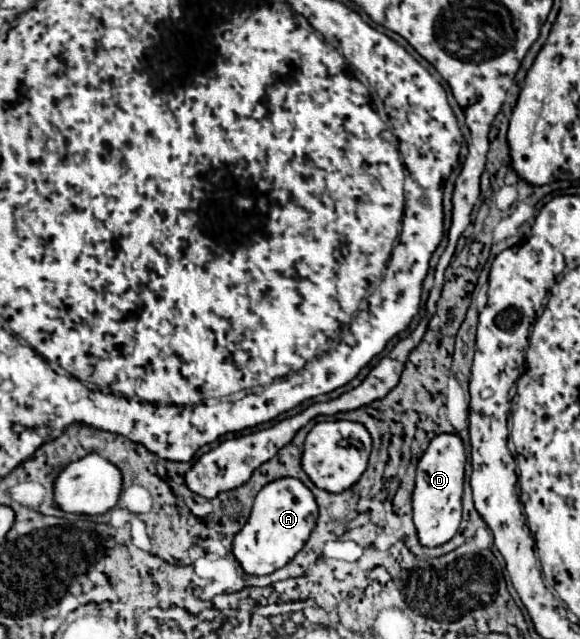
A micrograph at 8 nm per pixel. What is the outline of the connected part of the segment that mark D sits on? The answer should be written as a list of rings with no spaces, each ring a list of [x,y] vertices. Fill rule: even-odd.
[[[457,433],[437,435],[417,465],[417,483],[413,491],[413,521],[421,545],[437,547],[447,543],[461,523],[461,495],[465,473],[465,449]]]

